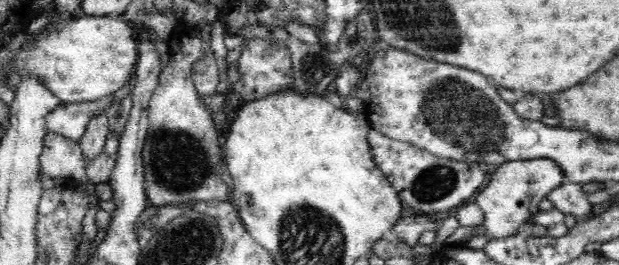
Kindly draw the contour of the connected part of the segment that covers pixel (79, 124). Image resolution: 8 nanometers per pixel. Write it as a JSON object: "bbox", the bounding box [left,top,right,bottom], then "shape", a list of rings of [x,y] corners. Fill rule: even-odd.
{"bbox":[45,95,115,143],"shape":[[[105,95],[101,99],[89,101],[89,103],[67,103],[59,105],[45,117],[45,129],[47,133],[61,135],[65,139],[71,139],[75,143],[81,143],[85,137],[85,131],[89,127],[89,121],[101,113],[107,113],[107,109],[115,105],[113,95]]]}

